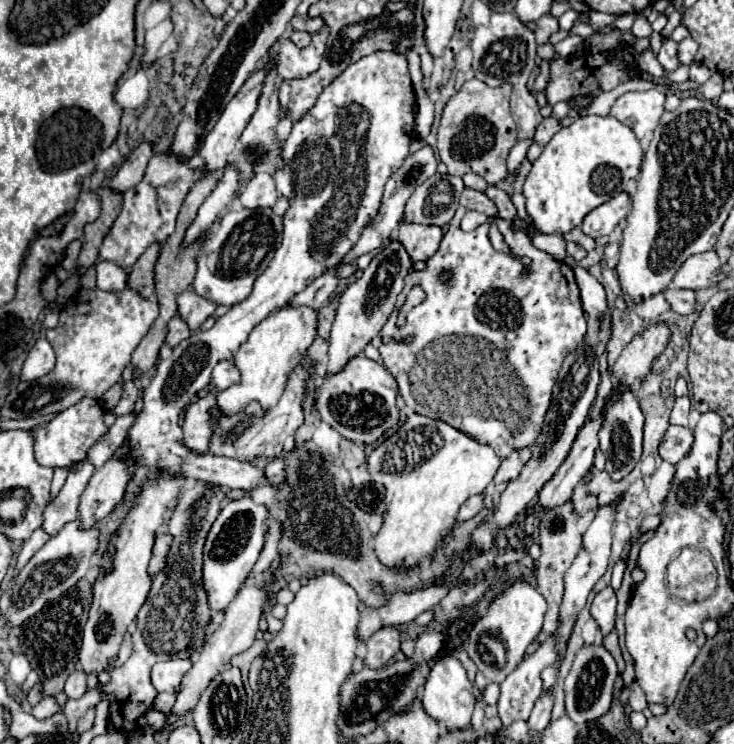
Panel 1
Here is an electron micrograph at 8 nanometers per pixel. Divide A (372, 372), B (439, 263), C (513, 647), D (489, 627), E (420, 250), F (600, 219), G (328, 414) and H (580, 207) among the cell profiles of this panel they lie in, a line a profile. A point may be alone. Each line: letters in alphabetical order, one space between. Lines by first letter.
A G
B
C D
E
F
H

